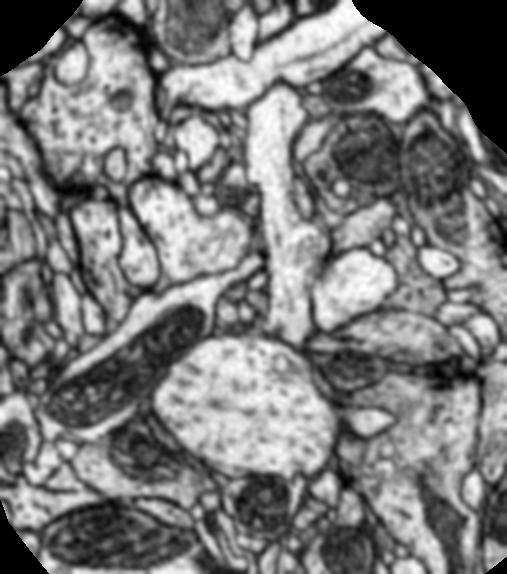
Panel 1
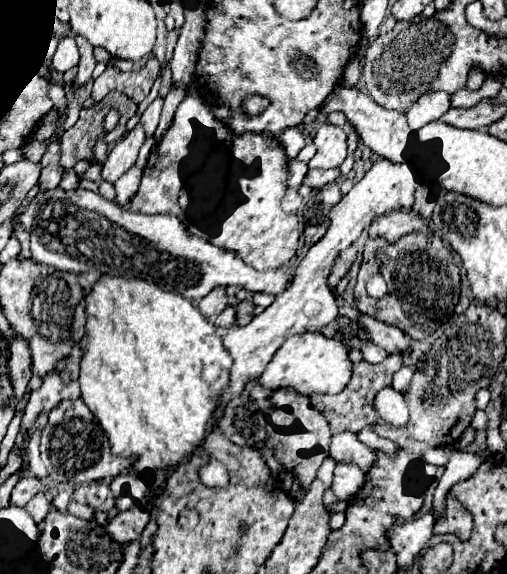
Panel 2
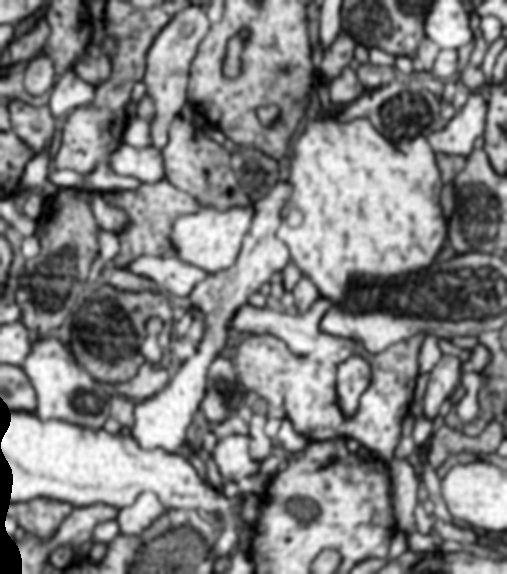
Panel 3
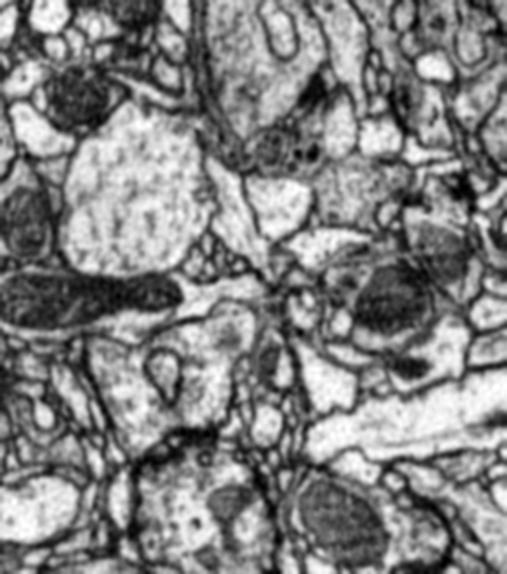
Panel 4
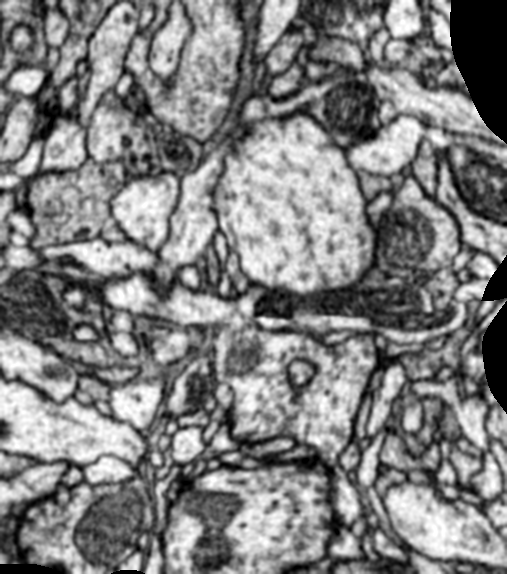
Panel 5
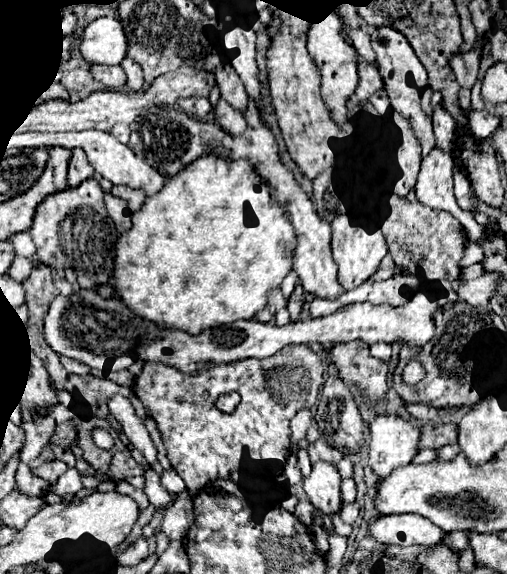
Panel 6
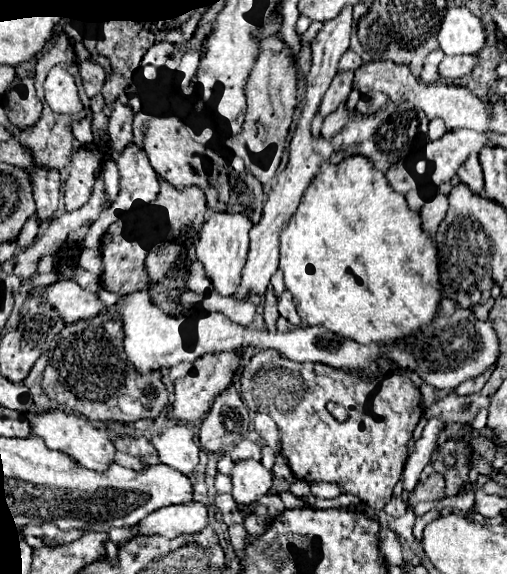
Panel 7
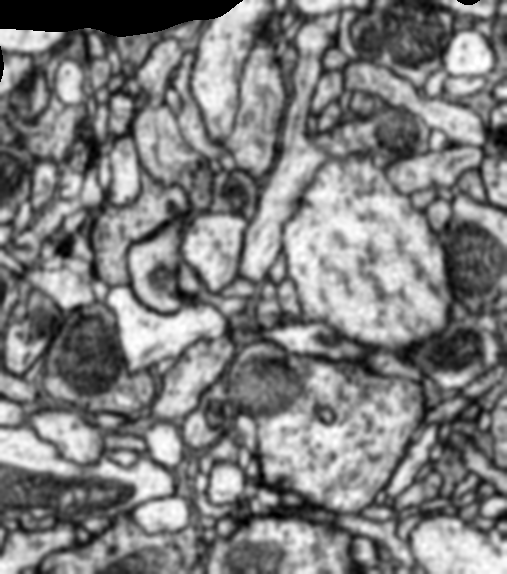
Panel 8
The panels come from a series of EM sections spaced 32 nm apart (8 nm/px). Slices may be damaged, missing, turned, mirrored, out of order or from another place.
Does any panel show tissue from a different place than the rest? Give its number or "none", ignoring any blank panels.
none

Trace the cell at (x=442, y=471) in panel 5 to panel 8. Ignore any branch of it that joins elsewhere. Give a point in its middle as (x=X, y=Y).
(x=496, y=506)

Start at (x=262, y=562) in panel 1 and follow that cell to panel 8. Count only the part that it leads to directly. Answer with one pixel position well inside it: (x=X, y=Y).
(x=459, y=87)

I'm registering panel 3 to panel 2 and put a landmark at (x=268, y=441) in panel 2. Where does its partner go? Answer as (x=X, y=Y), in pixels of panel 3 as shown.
(x=226, y=159)

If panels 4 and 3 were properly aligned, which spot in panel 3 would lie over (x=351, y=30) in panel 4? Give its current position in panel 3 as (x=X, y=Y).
(x=165, y=55)

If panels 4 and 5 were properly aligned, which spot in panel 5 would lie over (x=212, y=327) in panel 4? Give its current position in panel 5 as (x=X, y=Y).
(x=256, y=345)

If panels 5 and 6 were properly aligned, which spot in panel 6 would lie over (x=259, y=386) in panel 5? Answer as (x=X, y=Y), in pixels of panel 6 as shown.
(x=268, y=414)

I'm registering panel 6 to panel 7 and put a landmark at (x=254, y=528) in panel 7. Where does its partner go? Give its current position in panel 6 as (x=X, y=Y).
(x=322, y=540)

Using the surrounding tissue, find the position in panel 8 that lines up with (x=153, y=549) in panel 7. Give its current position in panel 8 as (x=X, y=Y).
(x=131, y=543)

